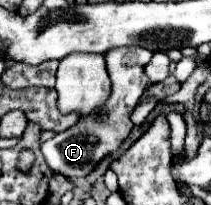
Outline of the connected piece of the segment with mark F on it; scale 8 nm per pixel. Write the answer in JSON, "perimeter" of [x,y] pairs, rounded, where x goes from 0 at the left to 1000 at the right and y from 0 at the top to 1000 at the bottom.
{"perimeter":[[[583,224],[583,234],[498,254],[507,351],[536,400],[536,429],[526,429],[526,468],[517,468],[507,507],[479,527],[479,546],[460,546],[460,556],[488,556],[488,585],[450,595],[441,585],[450,556],[431,556],[403,585],[336,615],[327,634],[280,644],[251,683],[194,702],[194,741],[251,839],[299,849],[318,868],[412,859],[469,780],[488,780],[507,751],[526,751],[564,722],[564,702],[611,663],[611,644],[630,624],[630,595],[611,585],[611,566],[621,566],[630,527],[649,517],[678,439],[706,429],[706,410],[716,410],[687,371],[687,312],[716,293],[716,273],[725,273],[725,254],[668,244],[668,224]]]}

